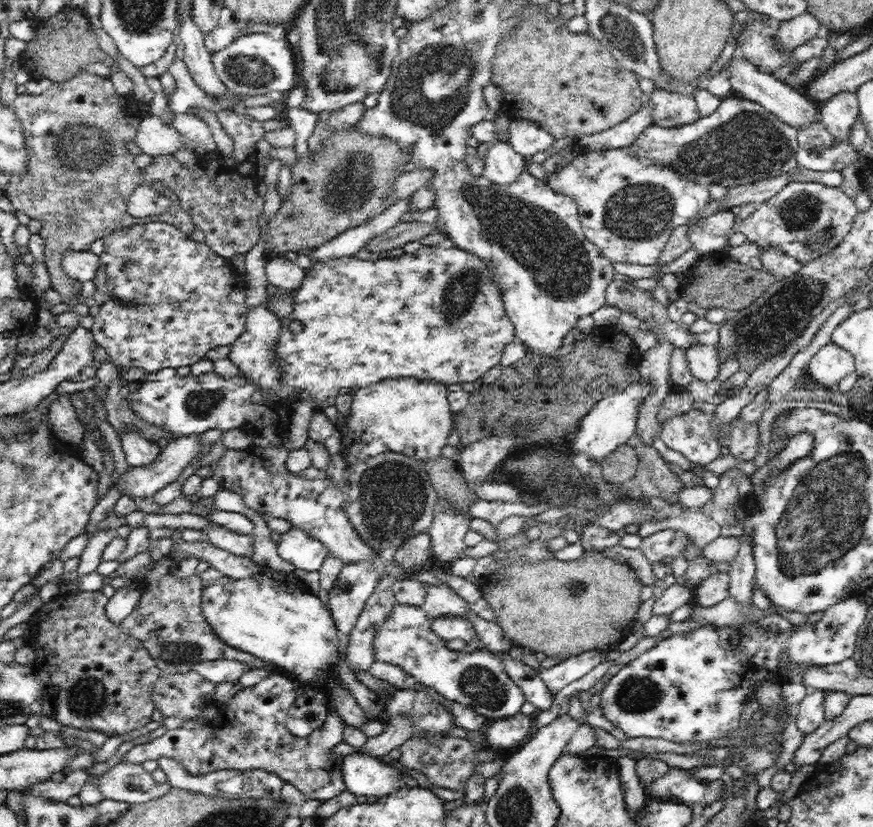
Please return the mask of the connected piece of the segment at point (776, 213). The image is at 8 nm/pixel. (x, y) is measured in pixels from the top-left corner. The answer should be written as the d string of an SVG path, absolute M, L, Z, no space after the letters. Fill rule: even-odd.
M790 181L770 200L759 204L748 218L734 220L730 236L742 232L748 242L755 242L760 248L778 247L805 265L836 248L851 231L857 213L853 198L841 186Z

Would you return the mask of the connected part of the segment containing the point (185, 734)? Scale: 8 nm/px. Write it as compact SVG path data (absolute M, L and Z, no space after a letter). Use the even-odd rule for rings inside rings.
M281 673L269 674L256 685L238 691L228 701L227 706L224 706L223 718L220 720L213 718L206 721L202 728L194 728L194 730L188 730L182 726L164 730L160 737L155 737L152 741L143 742L138 746L135 745L123 755L122 761L142 764L145 760L158 760L161 756L166 756L182 763L186 770L194 775L208 774L217 770L262 768L278 774L284 782L296 786L298 790L303 794L308 794L312 799L330 800L347 790L345 776L342 775L342 755L332 754L332 748L343 742L342 729L345 722L337 712L330 710L326 722L320 728L316 728L312 734L308 734L306 738L290 733L285 727L285 719L289 707L297 697L298 684L298 680L290 680Z

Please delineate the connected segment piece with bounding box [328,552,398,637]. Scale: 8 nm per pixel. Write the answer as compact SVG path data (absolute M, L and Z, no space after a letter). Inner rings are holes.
M378 552L376 554L379 556L376 560L360 560L360 562L346 565L338 574L338 580L336 580L334 588L328 592L331 616L335 620L338 634L341 637L350 636L355 628L357 618L366 606L368 598L372 596L374 588L378 586L378 582L388 574L398 574L398 567L396 567L391 554L383 555Z

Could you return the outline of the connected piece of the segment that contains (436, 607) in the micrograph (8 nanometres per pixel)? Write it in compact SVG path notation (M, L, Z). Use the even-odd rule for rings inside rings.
M440 582L435 585L425 585L426 592L422 607L430 620L446 615L465 617L466 613L470 611L467 602L447 584Z

